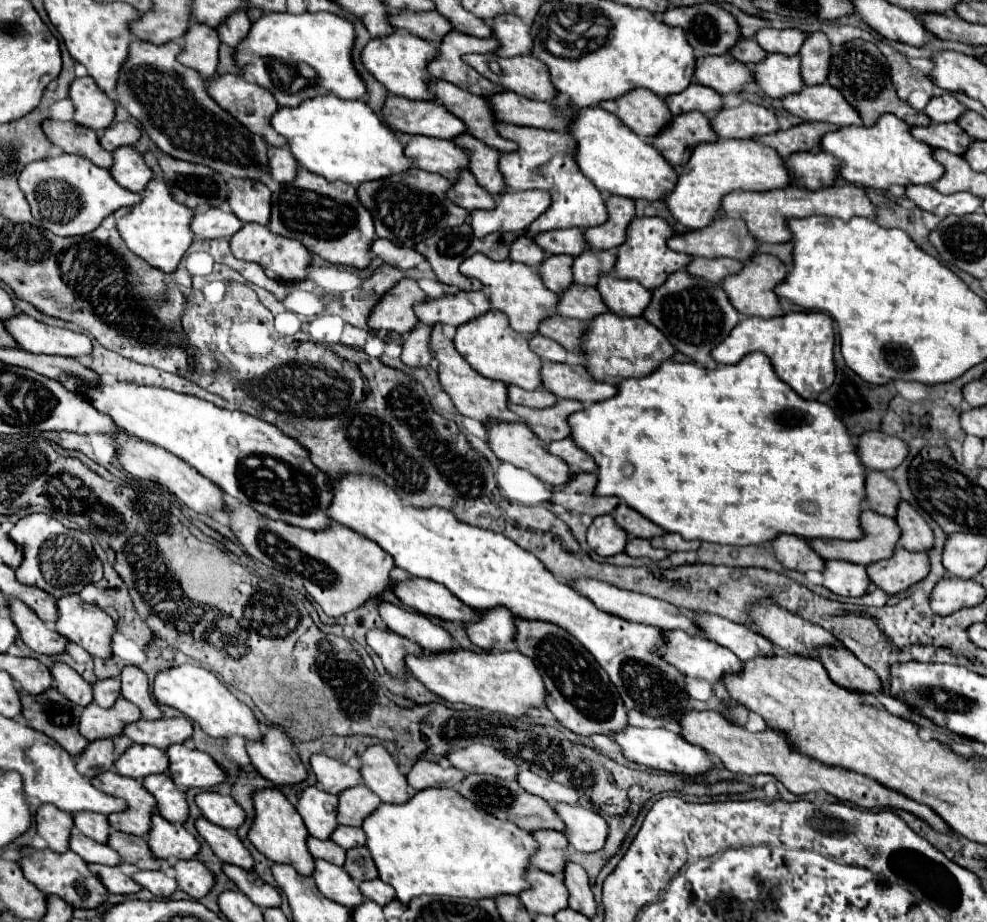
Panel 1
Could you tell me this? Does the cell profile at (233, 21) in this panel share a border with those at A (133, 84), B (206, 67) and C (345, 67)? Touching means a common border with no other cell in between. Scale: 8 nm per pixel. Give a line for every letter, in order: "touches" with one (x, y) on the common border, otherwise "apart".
A: apart
B: touches (218, 35)
C: touches (243, 36)

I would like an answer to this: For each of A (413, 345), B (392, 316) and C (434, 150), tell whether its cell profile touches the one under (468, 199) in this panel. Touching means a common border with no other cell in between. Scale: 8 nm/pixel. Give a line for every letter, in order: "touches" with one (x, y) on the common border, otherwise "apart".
A: apart
B: apart
C: touches (458, 174)

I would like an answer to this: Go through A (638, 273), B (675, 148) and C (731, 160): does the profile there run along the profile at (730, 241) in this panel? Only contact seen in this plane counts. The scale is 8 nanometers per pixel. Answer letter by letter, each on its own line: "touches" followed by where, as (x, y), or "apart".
A: touches (675, 250)
B: apart
C: touches (707, 224)

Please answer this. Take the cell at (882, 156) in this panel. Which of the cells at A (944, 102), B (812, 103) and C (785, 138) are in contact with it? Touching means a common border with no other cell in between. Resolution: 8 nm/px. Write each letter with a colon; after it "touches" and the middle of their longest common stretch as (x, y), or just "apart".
A: apart
B: touches (850, 124)
C: touches (825, 134)

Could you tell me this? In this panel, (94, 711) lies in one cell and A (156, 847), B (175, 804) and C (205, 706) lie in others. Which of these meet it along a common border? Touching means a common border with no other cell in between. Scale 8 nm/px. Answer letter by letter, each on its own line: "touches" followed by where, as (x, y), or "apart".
A: apart
B: apart
C: apart

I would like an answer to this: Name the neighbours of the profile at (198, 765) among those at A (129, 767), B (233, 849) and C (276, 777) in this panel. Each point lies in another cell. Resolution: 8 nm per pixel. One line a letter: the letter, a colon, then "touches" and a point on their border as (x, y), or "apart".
A: touches (167, 759)
B: apart
C: apart

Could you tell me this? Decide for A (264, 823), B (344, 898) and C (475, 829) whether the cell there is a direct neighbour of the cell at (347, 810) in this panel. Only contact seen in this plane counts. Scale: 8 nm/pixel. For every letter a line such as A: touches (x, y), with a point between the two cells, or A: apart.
A: apart
B: apart
C: touches (370, 813)

